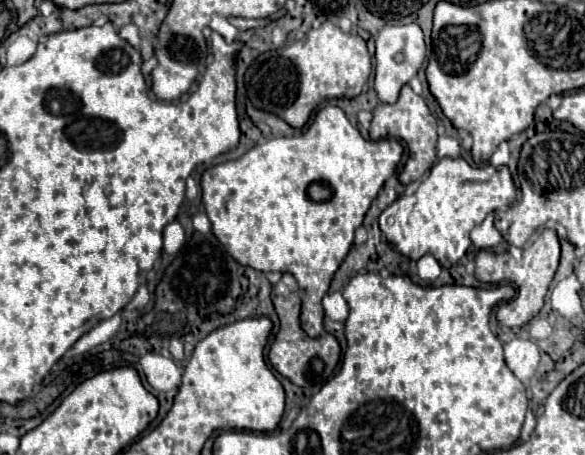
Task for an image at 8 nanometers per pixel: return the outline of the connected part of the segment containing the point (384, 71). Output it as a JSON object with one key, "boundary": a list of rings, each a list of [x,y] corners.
{"boundary":[[[409,23],[409,25],[393,25],[386,24],[377,39],[375,39],[375,91],[377,97],[383,103],[393,103],[399,97],[399,91],[403,85],[410,85],[413,92],[423,97],[427,107],[435,117],[437,117],[437,131],[439,137],[453,137],[457,139],[460,145],[460,138],[458,131],[451,125],[450,121],[443,115],[436,99],[433,97],[429,90],[429,86],[425,76],[418,75],[425,59],[427,48],[425,41],[423,41],[423,31],[417,23]]]}

